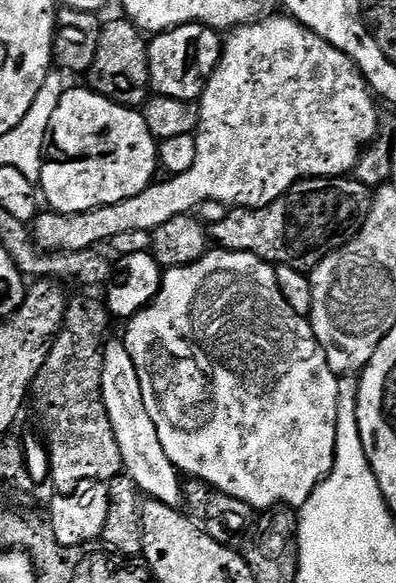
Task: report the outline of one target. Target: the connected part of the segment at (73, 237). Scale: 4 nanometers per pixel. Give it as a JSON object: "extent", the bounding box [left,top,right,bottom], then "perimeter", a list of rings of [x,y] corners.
{"extent":[32,16,378,252],"perimeter":[[[283,16],[283,18],[259,17],[247,26],[237,26],[235,30],[229,31],[222,47],[222,58],[218,61],[217,68],[212,72],[212,76],[206,81],[204,92],[197,99],[199,106],[198,127],[193,135],[196,142],[196,160],[183,174],[175,174],[168,181],[155,181],[149,186],[143,194],[132,196],[128,200],[120,200],[120,204],[112,204],[104,208],[89,210],[83,214],[55,214],[53,212],[39,213],[38,217],[32,223],[32,233],[34,241],[49,252],[52,250],[93,250],[109,243],[111,238],[119,236],[120,233],[132,233],[134,230],[149,230],[151,232],[158,230],[168,220],[181,214],[190,214],[194,212],[200,204],[206,200],[216,200],[229,208],[257,208],[267,206],[275,202],[280,196],[284,196],[286,190],[294,187],[296,182],[301,182],[304,178],[341,178],[349,175],[357,167],[364,151],[371,145],[370,141],[378,134],[378,106],[375,95],[366,80],[358,70],[358,65],[340,48],[328,44],[318,34],[314,34],[307,26],[299,24],[295,18]]]}

